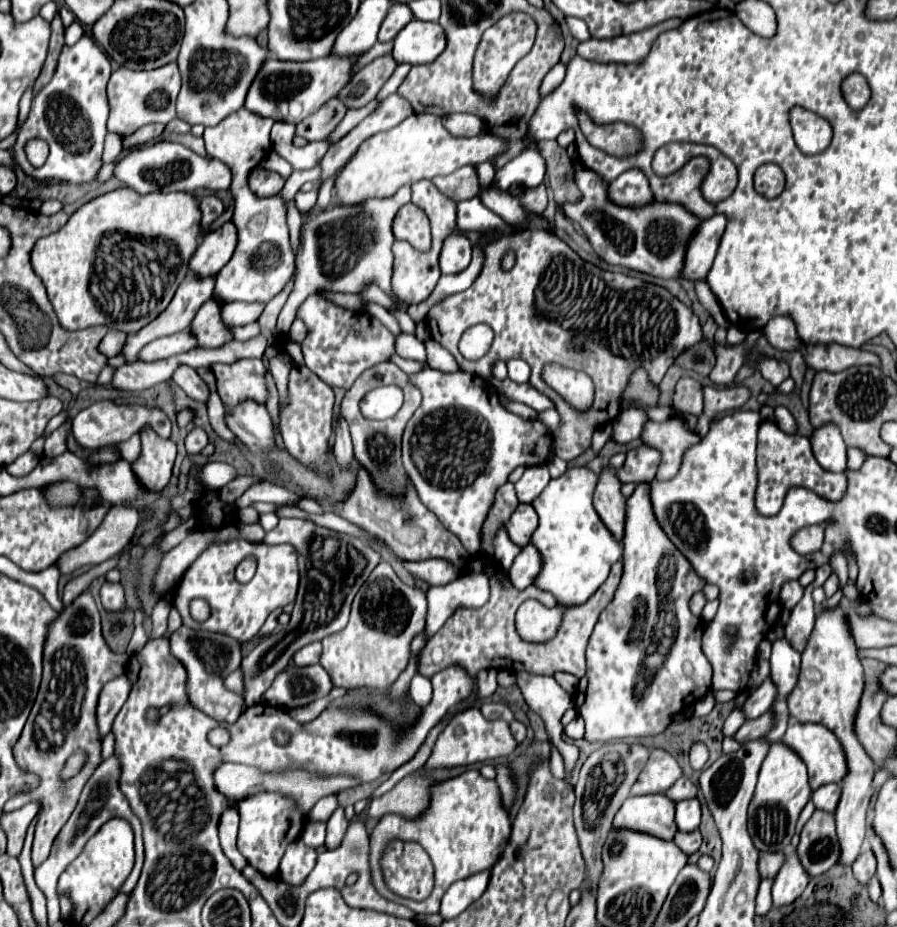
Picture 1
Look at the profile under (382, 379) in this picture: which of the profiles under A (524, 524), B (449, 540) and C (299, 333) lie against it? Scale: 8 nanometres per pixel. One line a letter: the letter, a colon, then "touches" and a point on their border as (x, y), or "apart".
A: apart
B: touches (384, 495)
C: apart

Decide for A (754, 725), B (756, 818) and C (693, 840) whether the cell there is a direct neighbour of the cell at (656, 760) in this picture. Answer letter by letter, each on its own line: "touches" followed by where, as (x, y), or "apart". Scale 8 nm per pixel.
A: apart
B: apart
C: apart

